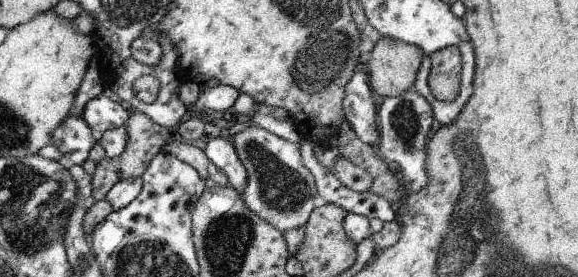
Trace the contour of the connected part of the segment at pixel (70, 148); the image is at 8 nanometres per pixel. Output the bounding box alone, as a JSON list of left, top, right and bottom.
[52,114,97,165]

